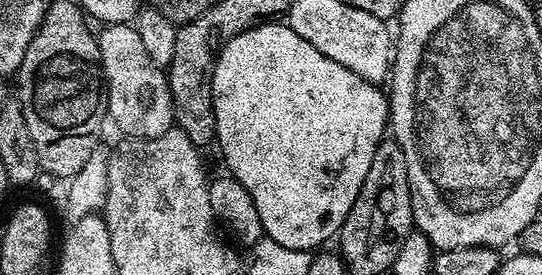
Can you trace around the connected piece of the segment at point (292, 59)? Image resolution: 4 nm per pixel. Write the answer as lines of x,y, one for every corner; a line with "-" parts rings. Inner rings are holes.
273,20
273,21
270,21
270,22
263,22
263,24
261,24
261,25
260,25
260,26
255,26
255,27
254,27
254,28
250,28
250,29
249,29
249,30
247,30
247,31
246,31
246,32
242,32
242,33
241,33
241,34
239,34
239,35
238,35
238,36
234,36
234,37
233,37
233,38
231,38
231,39
230,39
230,40
229,40
229,42
228,42
228,43
226,43
226,45
224,45
224,46
221,46
221,48
220,48
220,52
219,52
219,54
217,54
217,55
216,55
216,65
215,65
215,66
213,66
213,67
212,67
212,103
213,103
213,104
214,104
214,120
215,120
215,121
216,121
216,142
217,142
217,143
218,143
218,147
219,147
219,146
220,146
220,154
221,154
221,156
222,156
222,157
224,157
224,162
225,162
225,164
226,164
226,165
228,165
228,168
226,168
226,170
227,170
227,173
228,173
228,174
229,174
229,175
232,175
232,176
233,176
233,177
234,177
234,178
236,178
236,180
237,180
237,182
238,182
238,184
242,184
242,187
244,187
244,188
246,188
246,192
248,192
248,193
249,193
249,194
250,194
250,199
251,199
251,200
252,200
252,201
253,201
253,202
254,202
254,208
256,208
256,209
257,209
257,212
258,212
258,218
259,218
259,220
260,220
260,221
261,221
261,228
262,228
262,230
263,230
263,233
264,233
264,234
265,234
265,235
266,235
266,237
267,237
267,238
269,238
269,239
270,239
270,240
274,240
274,241
275,241
275,242
277,242
277,243
278,243
278,244
282,244
282,248
294,248
294,249
295,249
295,250
307,250
307,251
309,251
309,252
312,252
312,251
315,251
315,250
316,250
316,249
317,249
317,248
320,248
320,247
316,247
316,248
315,248
315,246
320,246
320,245
322,245
322,244
323,244
323,242
328,242
328,241
330,241
330,240
331,240
331,238
332,238
332,241
333,241
333,239
335,239
335,238
336,238
336,237
337,237
337,235
339,235
339,233
340,233
340,229
341,229
341,228
342,228
342,224
343,224
343,223
344,223
344,221
345,221
345,220
346,220
346,216
347,216
347,215
348,215
348,213
349,213
349,212
350,212
350,208
354,208
354,200
358,200
358,192
362,192
362,184
363,184
363,183
364,183
364,181
365,181
365,180
366,180
366,172
370,172
370,160
374,160
374,152
375,152
375,151
376,151
376,149
377,149
377,148
378,148
378,144
379,144
379,143
380,143
380,142
382,142
382,141
385,141
385,138
386,138
386,131
387,131
387,130
388,130
388,129
389,129
389,126
390,126
390,98
389,98
389,95
388,95
388,94
387,94
387,93
385,93
385,91
384,91
384,94
383,94
383,92
382,92
382,91
380,91
380,89
381,89
381,87
380,87
380,86
379,86
379,85
377,85
377,83
374,83
374,82
367,82
367,81
366,81
366,80
362,80
362,76
358,76
358,75
357,75
357,74
355,74
355,73
354,73
354,72
350,72
350,71
349,71
349,70
347,70
347,69
346,69
346,68
342,68
342,64
338,64
338,60
330,60
330,56
322,56
322,52
318,52
318,48
314,48
314,44
310,44
310,40
302,40
302,36
298,36
298,32
294,32
294,31
293,31
293,30
292,30
292,29
290,29
290,28
289,28
289,26
288,26
288,25
286,25
286,24
285,24
285,23
284,23
284,22
283,22
283,21
280,21
280,20

